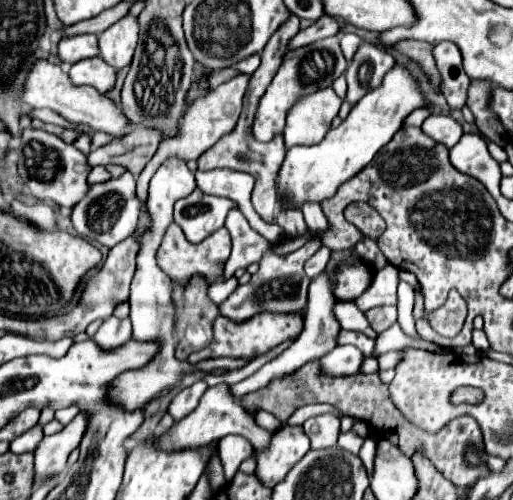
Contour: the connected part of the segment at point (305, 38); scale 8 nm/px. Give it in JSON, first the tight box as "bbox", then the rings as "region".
{"bbox":[289,16,341,48],"region":[[[321,16],[317,22],[313,22],[311,26],[307,26],[305,30],[301,30],[293,40],[291,40],[291,46],[289,48],[301,48],[301,46],[307,46],[307,44],[313,44],[317,40],[323,40],[327,36],[335,36],[341,32],[341,26],[335,18],[331,16]]]}

